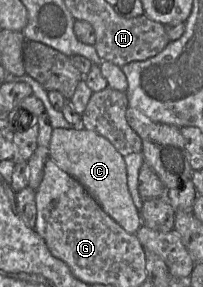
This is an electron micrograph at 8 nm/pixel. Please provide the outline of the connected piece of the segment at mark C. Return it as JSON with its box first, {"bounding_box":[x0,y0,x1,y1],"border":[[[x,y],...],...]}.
{"bounding_box":[49,128,142,235],"border":[[[53,128],[49,157],[61,170],[76,179],[119,226],[136,235],[142,226],[142,218],[128,189],[124,157],[106,138],[87,129]]]}

